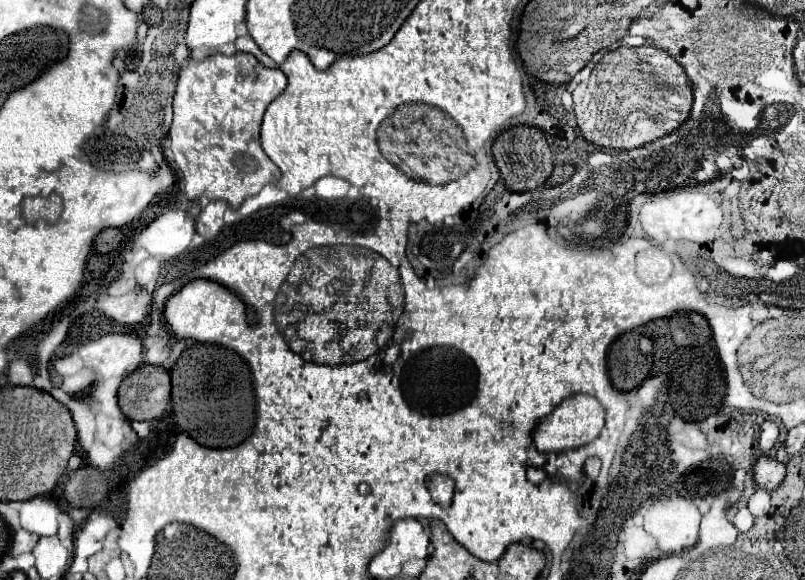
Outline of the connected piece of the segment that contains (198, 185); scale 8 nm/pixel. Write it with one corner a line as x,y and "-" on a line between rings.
215,52
215,54
211,54
205,60
189,60
187,66
181,68
179,82
177,82
177,90
175,90
175,98
173,98
173,112
175,114
173,114
173,124
169,128
169,140
171,140
173,158
175,158
177,166
183,172
183,178
185,178
185,196
189,200
201,200
201,198
207,198
207,200
225,200
225,202
229,202
229,206
233,210
237,210
249,196
255,196
265,184
277,182
281,178
279,168
269,160
269,156
263,152
263,148
259,144
259,126
261,126
261,120
263,120
263,114
265,114
267,106
285,90
285,86
287,86
287,78
285,78
285,74
279,68
267,68
261,62
257,62
255,56
243,54
243,52
237,52
237,54
231,54
231,56
225,56
221,52

